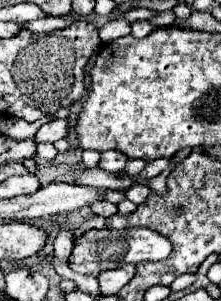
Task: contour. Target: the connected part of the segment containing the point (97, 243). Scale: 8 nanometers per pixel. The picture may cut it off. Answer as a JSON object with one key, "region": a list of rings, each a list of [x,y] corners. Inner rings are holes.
{"region":[[[128,228],[128,230],[90,230],[74,244],[74,250],[68,258],[72,270],[80,274],[94,274],[98,276],[102,270],[120,268],[124,264],[140,264],[140,262],[156,262],[168,258],[172,252],[172,244],[168,238],[160,236],[148,228]]]}

